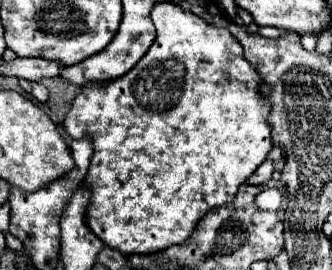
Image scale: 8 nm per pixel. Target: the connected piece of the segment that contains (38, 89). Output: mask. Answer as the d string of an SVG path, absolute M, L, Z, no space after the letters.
M20 81L20 87L26 91L26 93L30 93L36 101L40 101L40 103L44 103L46 99L48 99L48 89L42 85L42 83L32 83L32 81Z

